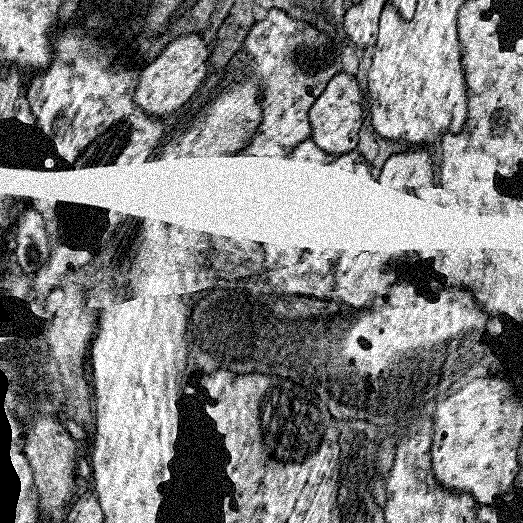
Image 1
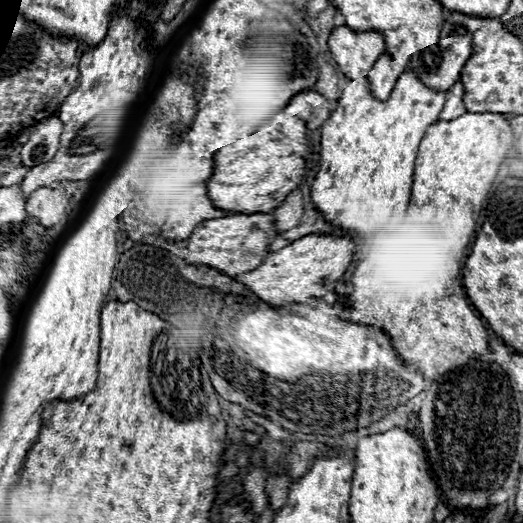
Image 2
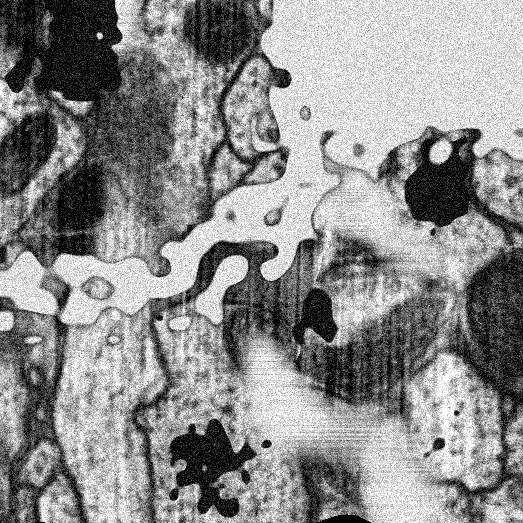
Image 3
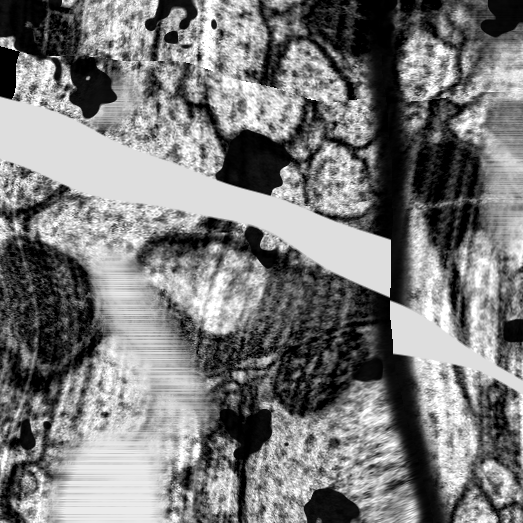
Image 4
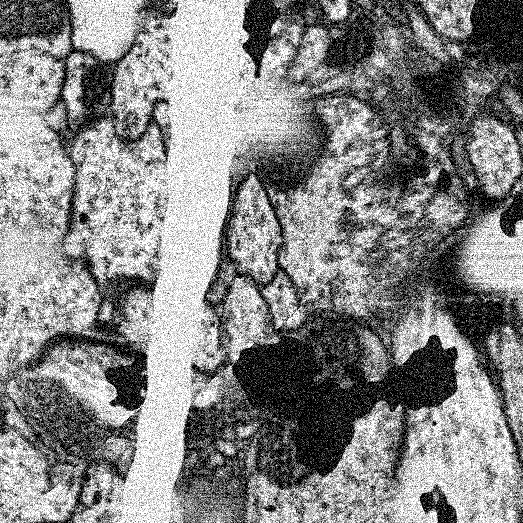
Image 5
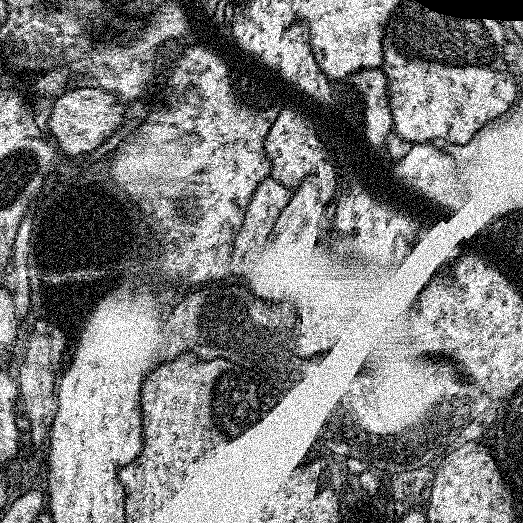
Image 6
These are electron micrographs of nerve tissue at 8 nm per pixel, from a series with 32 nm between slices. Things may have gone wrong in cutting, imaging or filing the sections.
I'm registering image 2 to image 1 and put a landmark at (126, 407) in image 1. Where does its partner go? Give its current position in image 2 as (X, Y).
(53, 314)

